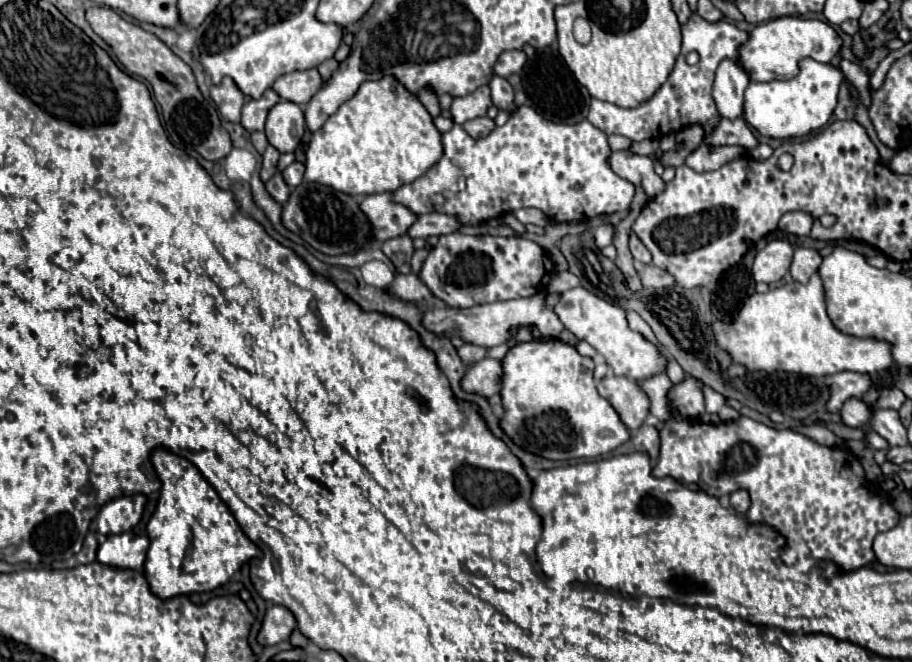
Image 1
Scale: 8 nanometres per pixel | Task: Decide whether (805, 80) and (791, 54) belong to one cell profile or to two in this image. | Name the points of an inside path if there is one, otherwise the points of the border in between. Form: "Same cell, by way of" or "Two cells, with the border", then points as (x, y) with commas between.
Two cells, with the border (773, 79), (790, 80), (794, 78), (800, 72), (800, 61), (803, 58), (813, 58), (817, 62), (827, 63)

